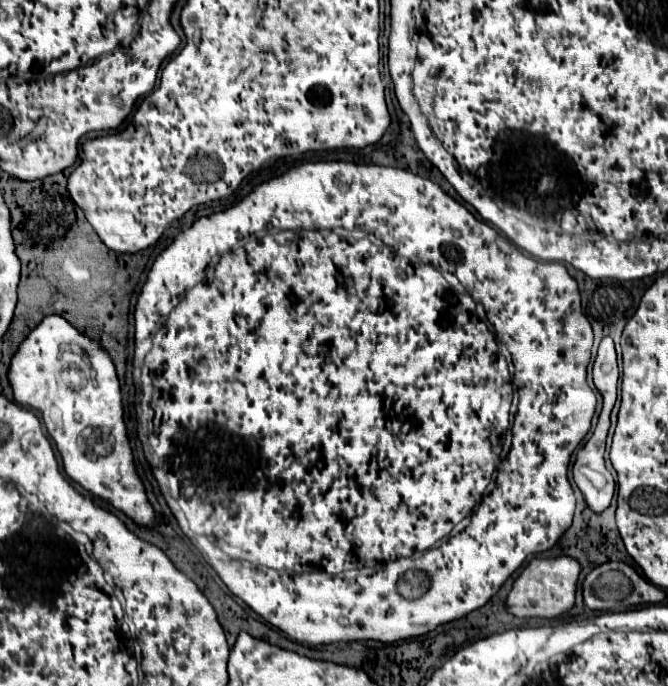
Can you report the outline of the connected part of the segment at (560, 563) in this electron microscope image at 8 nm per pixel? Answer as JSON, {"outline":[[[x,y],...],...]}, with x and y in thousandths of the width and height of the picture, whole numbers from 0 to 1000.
{"outline":[[[837,809],[837,812],[798,812],[792,824],[771,844],[768,859],[759,870],[759,888],[771,899],[834,899],[852,891],[861,882],[861,864],[867,850],[870,821],[861,812]]]}

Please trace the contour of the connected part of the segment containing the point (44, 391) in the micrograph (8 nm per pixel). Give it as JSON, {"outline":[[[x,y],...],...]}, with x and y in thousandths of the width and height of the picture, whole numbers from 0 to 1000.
{"outline":[[[70,459],[25,506],[22,517],[16,520],[13,532],[13,561],[19,567],[22,587],[34,593],[49,593],[58,599],[76,640],[82,643],[97,690],[118,704],[127,716],[151,727],[154,733],[169,736],[172,742],[184,745],[196,759],[211,768],[232,771],[235,768],[235,748],[220,727],[217,707],[199,672],[199,657],[193,649],[193,634],[184,611],[184,573],[181,558],[175,552],[175,541],[169,532],[166,517],[148,503],[148,497],[130,491],[115,477],[109,477],[91,459]]]}

